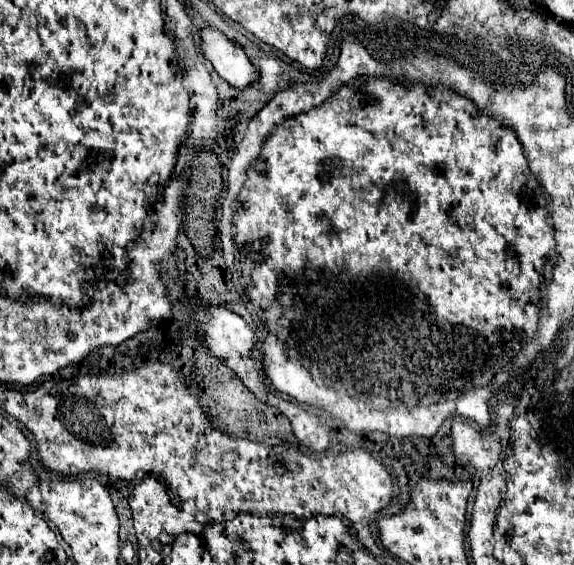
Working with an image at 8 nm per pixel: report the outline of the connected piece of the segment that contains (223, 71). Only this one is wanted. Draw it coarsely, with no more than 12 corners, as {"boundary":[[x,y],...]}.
{"boundary":[[207,24],[199,30],[203,56],[231,86],[259,78],[243,48]]}

